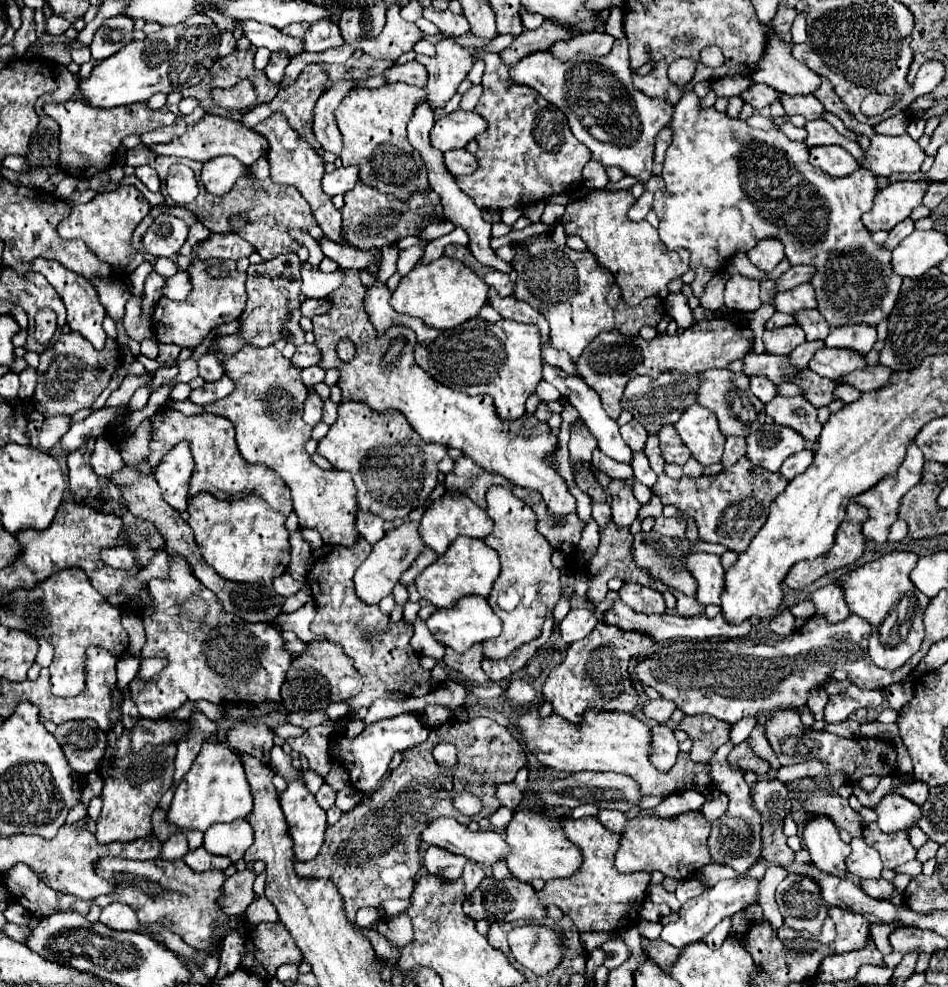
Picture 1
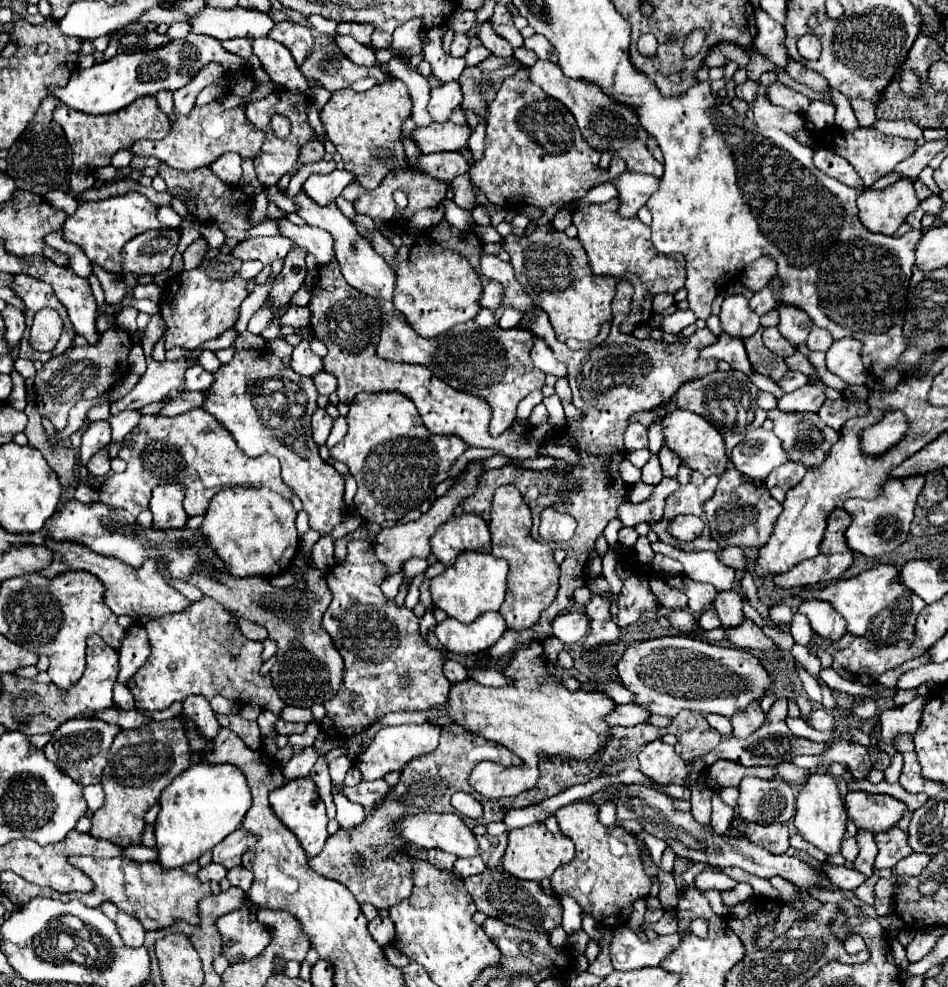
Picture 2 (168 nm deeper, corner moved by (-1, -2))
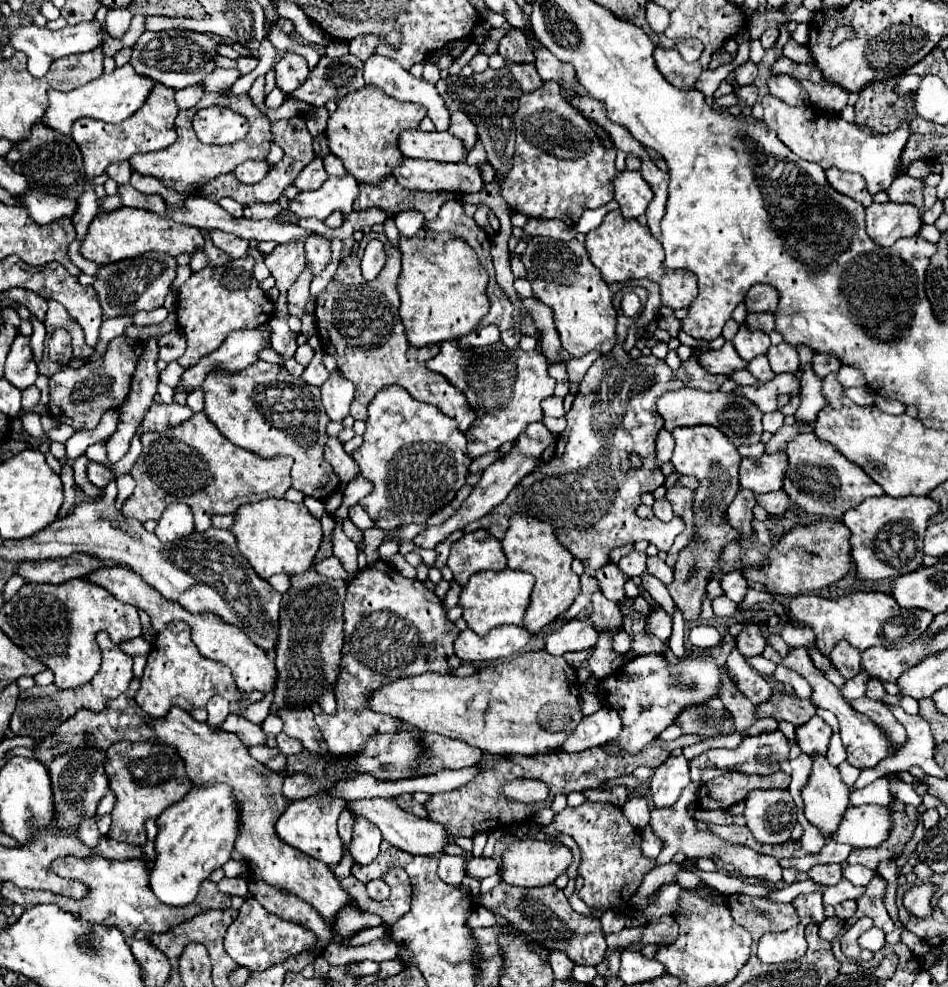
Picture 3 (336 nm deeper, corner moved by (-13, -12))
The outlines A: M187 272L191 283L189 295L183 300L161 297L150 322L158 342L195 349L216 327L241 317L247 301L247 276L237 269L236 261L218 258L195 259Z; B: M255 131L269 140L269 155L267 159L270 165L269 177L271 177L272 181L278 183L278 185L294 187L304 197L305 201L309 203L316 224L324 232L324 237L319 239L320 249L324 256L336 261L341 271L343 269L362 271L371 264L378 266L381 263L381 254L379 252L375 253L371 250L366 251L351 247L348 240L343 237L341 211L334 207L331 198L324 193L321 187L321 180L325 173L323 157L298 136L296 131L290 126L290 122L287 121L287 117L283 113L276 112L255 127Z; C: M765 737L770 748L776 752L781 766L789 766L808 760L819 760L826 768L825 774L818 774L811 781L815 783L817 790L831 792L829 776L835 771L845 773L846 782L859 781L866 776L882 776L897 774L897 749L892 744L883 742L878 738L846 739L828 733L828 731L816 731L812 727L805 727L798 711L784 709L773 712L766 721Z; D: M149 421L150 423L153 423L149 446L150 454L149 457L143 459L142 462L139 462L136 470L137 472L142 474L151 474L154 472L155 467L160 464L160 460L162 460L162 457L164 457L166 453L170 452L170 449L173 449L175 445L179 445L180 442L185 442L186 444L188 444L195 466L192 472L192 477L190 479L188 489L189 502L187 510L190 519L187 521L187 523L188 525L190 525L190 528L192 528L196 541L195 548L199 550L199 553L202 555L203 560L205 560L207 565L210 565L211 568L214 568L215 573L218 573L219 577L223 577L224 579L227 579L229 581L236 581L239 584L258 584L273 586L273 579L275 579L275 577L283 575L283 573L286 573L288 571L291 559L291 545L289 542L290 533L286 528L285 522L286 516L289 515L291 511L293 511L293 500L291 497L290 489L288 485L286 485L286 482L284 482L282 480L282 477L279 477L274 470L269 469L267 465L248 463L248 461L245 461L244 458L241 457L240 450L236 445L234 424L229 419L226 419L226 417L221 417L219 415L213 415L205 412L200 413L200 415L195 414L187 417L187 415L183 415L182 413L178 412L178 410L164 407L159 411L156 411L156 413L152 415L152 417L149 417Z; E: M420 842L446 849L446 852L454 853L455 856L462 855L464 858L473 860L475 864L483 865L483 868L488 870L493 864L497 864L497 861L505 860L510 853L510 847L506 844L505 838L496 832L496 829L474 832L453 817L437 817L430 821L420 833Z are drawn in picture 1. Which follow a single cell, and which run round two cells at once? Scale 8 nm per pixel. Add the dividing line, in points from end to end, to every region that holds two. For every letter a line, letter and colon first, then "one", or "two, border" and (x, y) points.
A: one
B: two, border (324, 236), (336, 242), (348, 246)
C: one
D: two, border (189, 500), (199, 492), (209, 492), (215, 497), (222, 499), (257, 495), (285, 516)
E: one

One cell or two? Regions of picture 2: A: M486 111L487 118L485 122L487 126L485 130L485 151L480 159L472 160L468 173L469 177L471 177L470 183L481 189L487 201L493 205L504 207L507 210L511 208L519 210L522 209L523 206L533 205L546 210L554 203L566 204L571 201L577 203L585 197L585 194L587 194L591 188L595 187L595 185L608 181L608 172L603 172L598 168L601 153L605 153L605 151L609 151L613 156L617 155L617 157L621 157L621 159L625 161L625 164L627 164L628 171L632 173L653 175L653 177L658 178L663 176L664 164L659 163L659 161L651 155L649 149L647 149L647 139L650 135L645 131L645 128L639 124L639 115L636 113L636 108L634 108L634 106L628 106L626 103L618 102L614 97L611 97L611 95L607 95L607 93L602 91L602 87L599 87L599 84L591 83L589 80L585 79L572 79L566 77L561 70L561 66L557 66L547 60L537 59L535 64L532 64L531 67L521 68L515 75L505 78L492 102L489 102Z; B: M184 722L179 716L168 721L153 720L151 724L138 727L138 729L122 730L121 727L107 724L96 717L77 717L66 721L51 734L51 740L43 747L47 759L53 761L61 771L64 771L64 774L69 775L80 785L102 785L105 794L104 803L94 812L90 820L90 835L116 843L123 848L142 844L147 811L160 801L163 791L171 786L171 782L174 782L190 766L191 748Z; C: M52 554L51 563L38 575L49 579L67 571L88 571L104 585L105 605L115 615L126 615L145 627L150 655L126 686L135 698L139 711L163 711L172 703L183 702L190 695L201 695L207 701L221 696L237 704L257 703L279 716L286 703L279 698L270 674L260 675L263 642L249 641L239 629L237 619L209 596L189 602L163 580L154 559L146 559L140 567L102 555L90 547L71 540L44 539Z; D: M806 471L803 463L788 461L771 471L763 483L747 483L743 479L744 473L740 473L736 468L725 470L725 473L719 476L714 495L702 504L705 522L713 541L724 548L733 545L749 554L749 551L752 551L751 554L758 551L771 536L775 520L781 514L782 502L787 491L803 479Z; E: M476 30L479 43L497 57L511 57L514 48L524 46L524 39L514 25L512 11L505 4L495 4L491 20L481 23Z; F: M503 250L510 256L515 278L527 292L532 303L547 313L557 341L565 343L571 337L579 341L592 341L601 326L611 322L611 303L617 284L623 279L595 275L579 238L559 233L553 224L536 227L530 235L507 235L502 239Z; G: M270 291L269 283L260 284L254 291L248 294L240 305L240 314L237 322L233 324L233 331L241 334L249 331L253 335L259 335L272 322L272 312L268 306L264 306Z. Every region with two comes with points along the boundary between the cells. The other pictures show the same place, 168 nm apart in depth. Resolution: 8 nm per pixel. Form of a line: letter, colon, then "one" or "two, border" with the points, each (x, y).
A: two, border (528, 68), (527, 77), (567, 109), (573, 117), (582, 138), (600, 154)
B: two, border (121, 729), (111, 740), (107, 749), (106, 765), (101, 773), (100, 783)
C: two, border (189, 602), (183, 610), (151, 618), (144, 626)
D: two, border (763, 483), (767, 491), (776, 500), (781, 502)
E: two, border (490, 20), (492, 28), (513, 48)
F: one
G: two, border (263, 306), (250, 317), (246, 325), (247, 328)

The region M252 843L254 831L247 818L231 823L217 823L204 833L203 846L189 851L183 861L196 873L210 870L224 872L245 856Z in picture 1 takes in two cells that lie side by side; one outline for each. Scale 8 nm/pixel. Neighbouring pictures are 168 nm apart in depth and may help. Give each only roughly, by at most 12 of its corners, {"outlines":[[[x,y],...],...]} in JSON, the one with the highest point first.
{"outlines":[[[247,818],[217,823],[203,848],[233,863],[254,843]],[[203,846],[189,851],[184,863],[196,873],[233,865],[226,856],[206,852]]]}

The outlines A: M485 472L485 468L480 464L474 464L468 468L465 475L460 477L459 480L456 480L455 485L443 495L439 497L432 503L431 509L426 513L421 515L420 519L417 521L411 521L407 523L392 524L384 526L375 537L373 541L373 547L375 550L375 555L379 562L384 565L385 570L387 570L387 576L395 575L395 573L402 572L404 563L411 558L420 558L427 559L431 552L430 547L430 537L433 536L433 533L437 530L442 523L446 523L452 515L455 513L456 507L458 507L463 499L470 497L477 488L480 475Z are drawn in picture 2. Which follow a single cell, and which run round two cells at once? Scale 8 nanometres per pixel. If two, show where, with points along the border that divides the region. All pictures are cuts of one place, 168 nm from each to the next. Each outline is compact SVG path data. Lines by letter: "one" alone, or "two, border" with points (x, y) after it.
A: one

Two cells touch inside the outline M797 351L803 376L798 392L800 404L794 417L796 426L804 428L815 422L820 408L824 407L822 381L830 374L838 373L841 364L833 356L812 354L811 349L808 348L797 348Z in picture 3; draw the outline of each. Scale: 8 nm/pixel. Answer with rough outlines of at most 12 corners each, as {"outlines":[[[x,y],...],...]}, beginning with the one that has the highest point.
{"outlines":[[[797,348],[802,377],[795,424],[815,422],[824,407],[822,381],[811,368],[811,349]],[[814,354],[812,372],[820,381],[836,374],[841,364],[833,356]]]}

